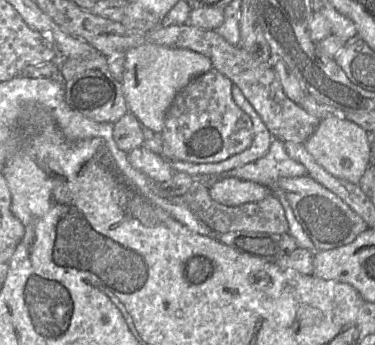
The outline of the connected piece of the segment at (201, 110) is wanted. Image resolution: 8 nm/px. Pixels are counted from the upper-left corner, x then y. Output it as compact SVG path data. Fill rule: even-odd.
M215 69L194 78L174 98L161 132L163 148L161 156L168 161L191 163L215 163L246 150L253 140L253 125L250 117L239 108L232 97L233 83Z

